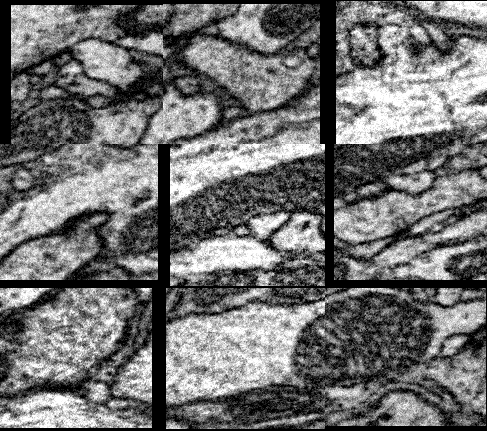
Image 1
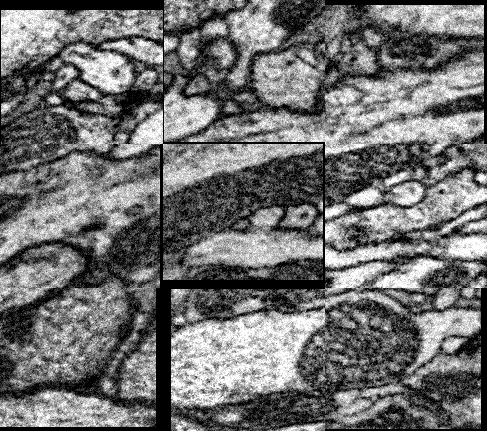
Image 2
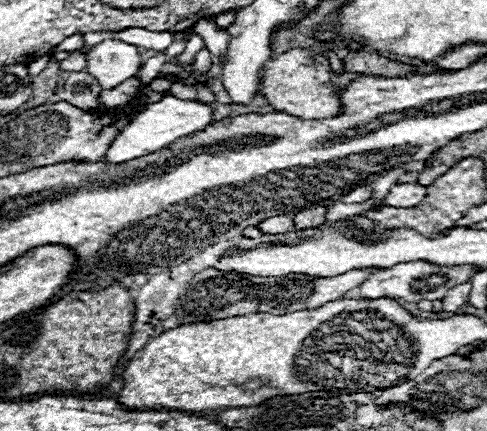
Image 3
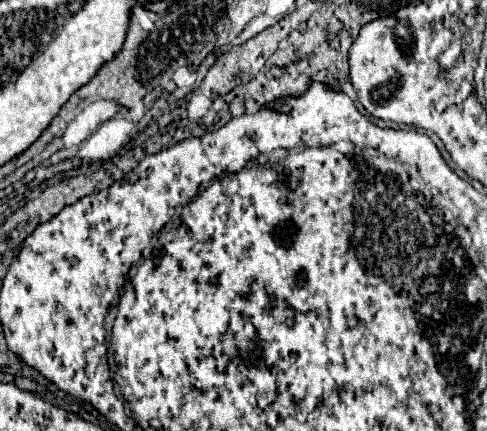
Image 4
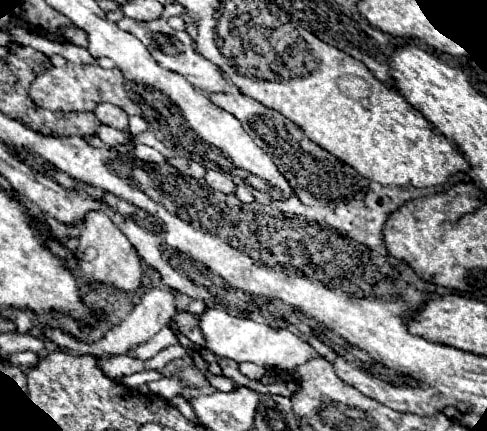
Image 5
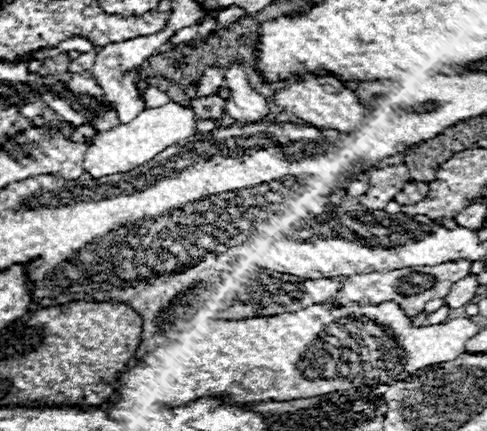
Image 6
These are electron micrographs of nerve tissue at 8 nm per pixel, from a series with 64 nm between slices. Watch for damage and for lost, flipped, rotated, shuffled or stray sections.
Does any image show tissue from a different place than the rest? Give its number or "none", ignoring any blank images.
4

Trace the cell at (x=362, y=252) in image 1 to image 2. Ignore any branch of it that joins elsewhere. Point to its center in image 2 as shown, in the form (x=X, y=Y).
(x=300, y=217)

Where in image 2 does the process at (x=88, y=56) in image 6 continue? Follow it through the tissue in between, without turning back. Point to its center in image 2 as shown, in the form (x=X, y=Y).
(x=68, y=73)

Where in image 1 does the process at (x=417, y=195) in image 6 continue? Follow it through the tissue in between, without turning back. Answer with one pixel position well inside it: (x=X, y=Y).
(x=415, y=184)

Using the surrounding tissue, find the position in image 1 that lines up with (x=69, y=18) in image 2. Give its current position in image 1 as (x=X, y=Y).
(x=80, y=13)

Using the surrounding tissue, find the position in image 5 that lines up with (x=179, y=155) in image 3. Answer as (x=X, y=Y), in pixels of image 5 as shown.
(x=248, y=304)

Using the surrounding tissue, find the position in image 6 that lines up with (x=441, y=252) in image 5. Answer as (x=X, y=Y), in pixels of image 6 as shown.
(x=72, y=331)

